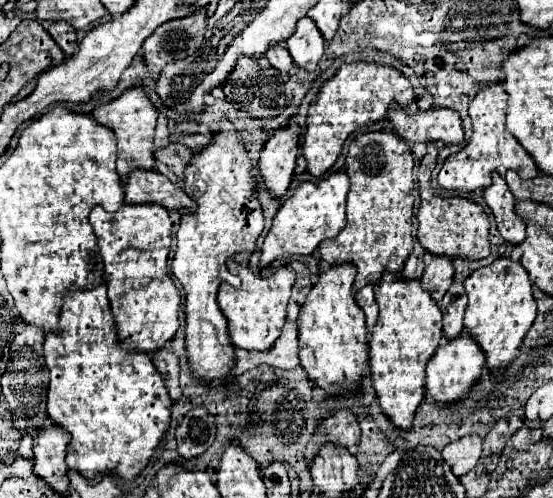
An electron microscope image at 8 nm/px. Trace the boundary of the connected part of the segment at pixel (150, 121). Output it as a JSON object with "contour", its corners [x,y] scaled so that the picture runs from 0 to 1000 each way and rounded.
{"contour":[[[235,177],[228,181],[217,197],[177,213],[166,225],[166,237],[199,257],[210,269],[210,289],[213,289],[213,349],[221,369],[231,361],[239,341],[278,341],[278,257],[282,257],[282,241],[286,241],[286,225],[282,217],[271,209],[271,201],[260,189],[260,177]]]}

